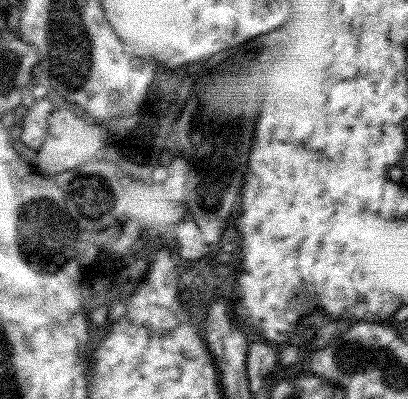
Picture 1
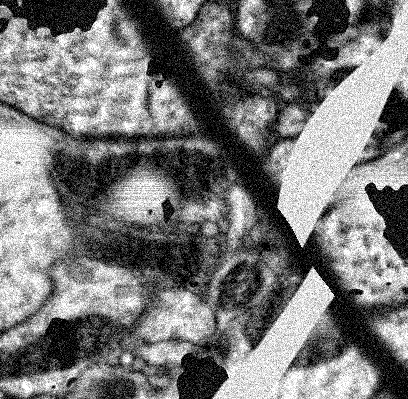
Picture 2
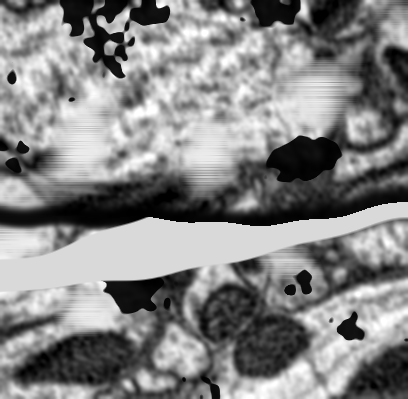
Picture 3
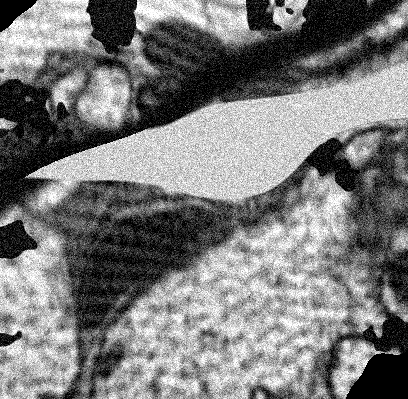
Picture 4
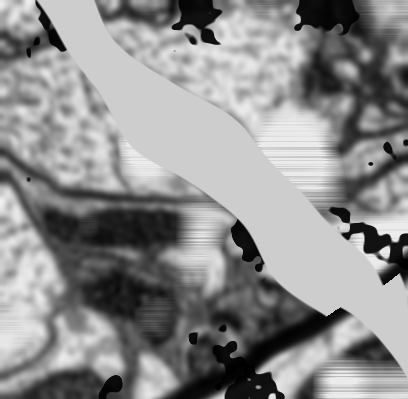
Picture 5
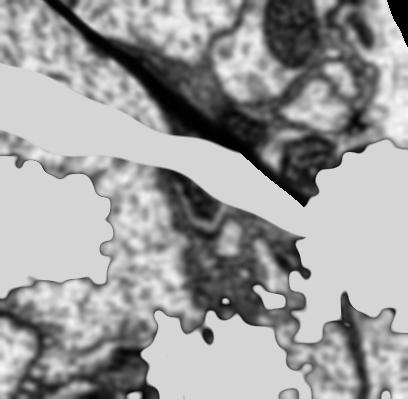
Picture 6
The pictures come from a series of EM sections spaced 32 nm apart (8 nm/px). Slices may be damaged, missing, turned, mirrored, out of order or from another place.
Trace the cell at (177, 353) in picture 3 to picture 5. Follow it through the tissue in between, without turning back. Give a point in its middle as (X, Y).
(158, 389)

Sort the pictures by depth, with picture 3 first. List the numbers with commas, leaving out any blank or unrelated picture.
3, 4, 6, 1, 2, 5

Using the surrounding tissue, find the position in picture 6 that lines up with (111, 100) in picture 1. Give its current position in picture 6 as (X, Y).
(258, 82)

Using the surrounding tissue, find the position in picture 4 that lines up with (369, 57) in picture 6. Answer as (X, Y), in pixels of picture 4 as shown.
(37, 62)

